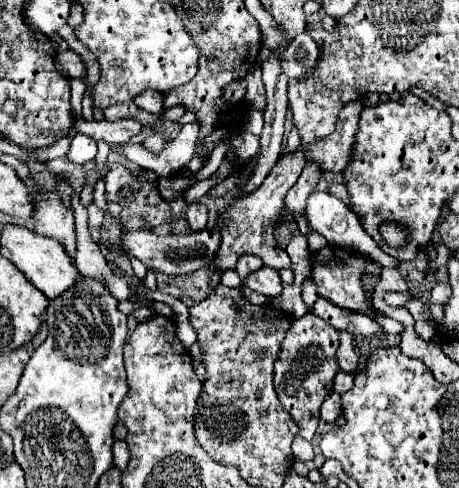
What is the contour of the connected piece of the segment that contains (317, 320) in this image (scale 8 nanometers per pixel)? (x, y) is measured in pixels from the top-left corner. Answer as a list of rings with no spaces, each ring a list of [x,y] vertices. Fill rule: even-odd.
[[[311,313],[293,321],[293,335],[287,335],[279,357],[275,361],[275,391],[285,407],[285,411],[293,417],[299,427],[299,435],[307,441],[315,437],[319,425],[319,409],[323,399],[333,391],[333,379],[339,371],[337,363],[337,347],[339,347],[339,331],[333,329],[321,317]]]

